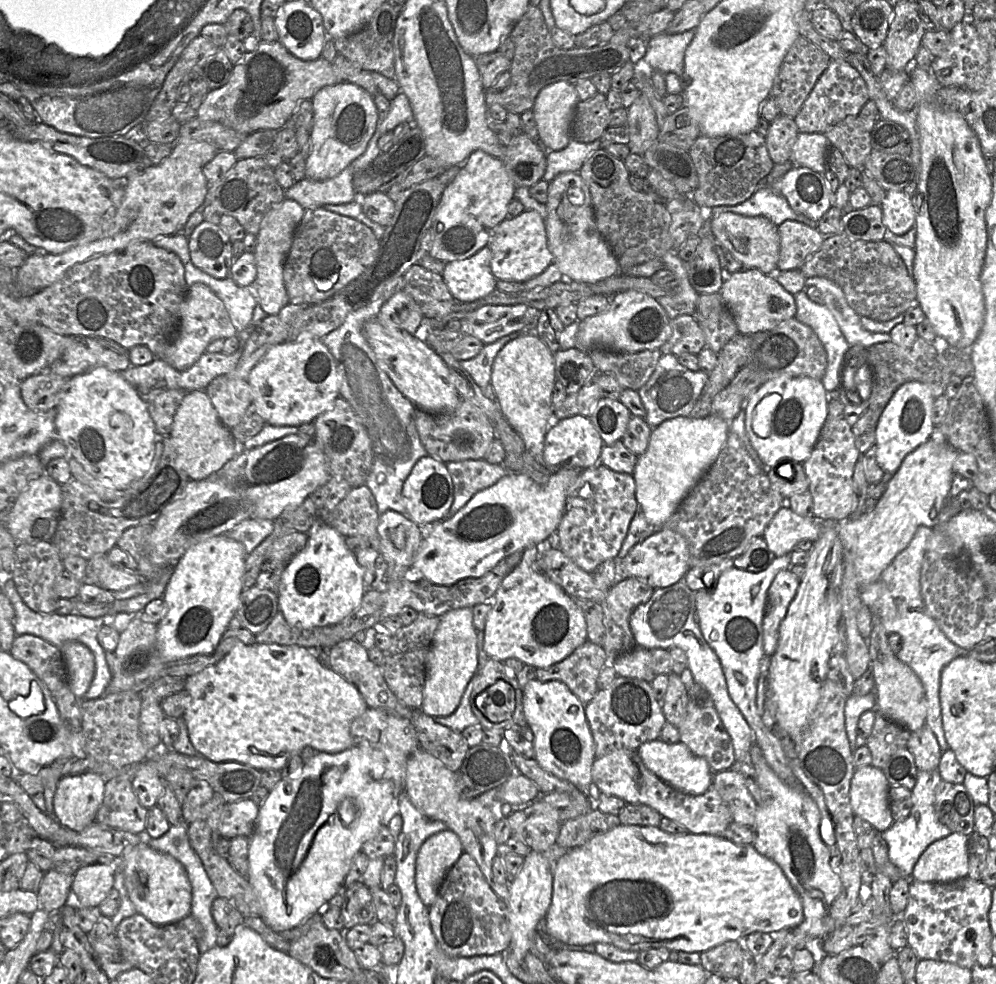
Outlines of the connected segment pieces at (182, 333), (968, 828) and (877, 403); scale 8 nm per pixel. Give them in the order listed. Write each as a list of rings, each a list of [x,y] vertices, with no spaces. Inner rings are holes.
[[[195,283],[189,286],[187,296],[179,310],[179,319],[174,336],[164,348],[162,360],[173,368],[184,371],[193,366],[214,340],[237,336],[224,303],[206,285]]]
[[[942,781],[936,787],[934,808],[938,820],[953,833],[970,836],[975,832],[976,806],[963,784]]]
[[[917,335],[910,347],[902,347],[892,341],[875,343],[867,348],[867,360],[873,369],[872,401],[861,418],[851,426],[857,449],[865,453],[876,443],[876,427],[882,412],[897,389],[911,381],[925,384],[934,398],[943,395],[952,376],[949,365],[941,356],[945,348],[950,347],[944,339],[937,337],[935,345]]]

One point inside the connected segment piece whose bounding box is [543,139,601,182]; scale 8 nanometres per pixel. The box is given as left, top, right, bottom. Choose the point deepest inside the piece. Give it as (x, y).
(570, 159)

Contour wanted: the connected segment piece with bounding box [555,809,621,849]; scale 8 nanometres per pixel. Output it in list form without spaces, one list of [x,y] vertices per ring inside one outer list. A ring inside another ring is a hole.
[[[593,809],[561,823],[555,843],[566,849],[578,847],[620,824],[617,815]]]

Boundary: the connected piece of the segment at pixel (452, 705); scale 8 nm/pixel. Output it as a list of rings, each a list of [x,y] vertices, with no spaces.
[[[470,607],[453,609],[440,617],[426,658],[426,678],[423,701],[419,709],[431,717],[451,715],[458,707],[463,692],[478,673],[477,632]]]

